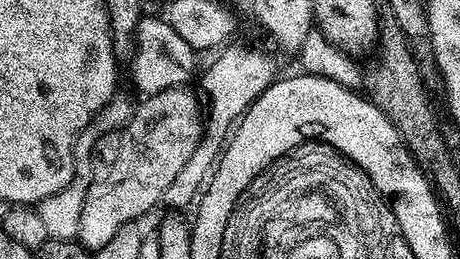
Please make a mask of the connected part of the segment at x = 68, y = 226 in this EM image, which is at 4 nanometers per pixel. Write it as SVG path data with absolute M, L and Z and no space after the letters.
M116 96L90 121L88 128L77 138L77 144L74 146L74 174L72 181L60 192L53 194L52 197L46 197L38 204L38 211L43 217L43 223L47 225L50 238L56 239L75 239L80 233L80 212L83 211L84 198L87 196L88 188L94 182L96 171L92 162L92 154L96 144L103 138L104 134L112 132L119 133L134 115L133 101L129 101L122 96Z

